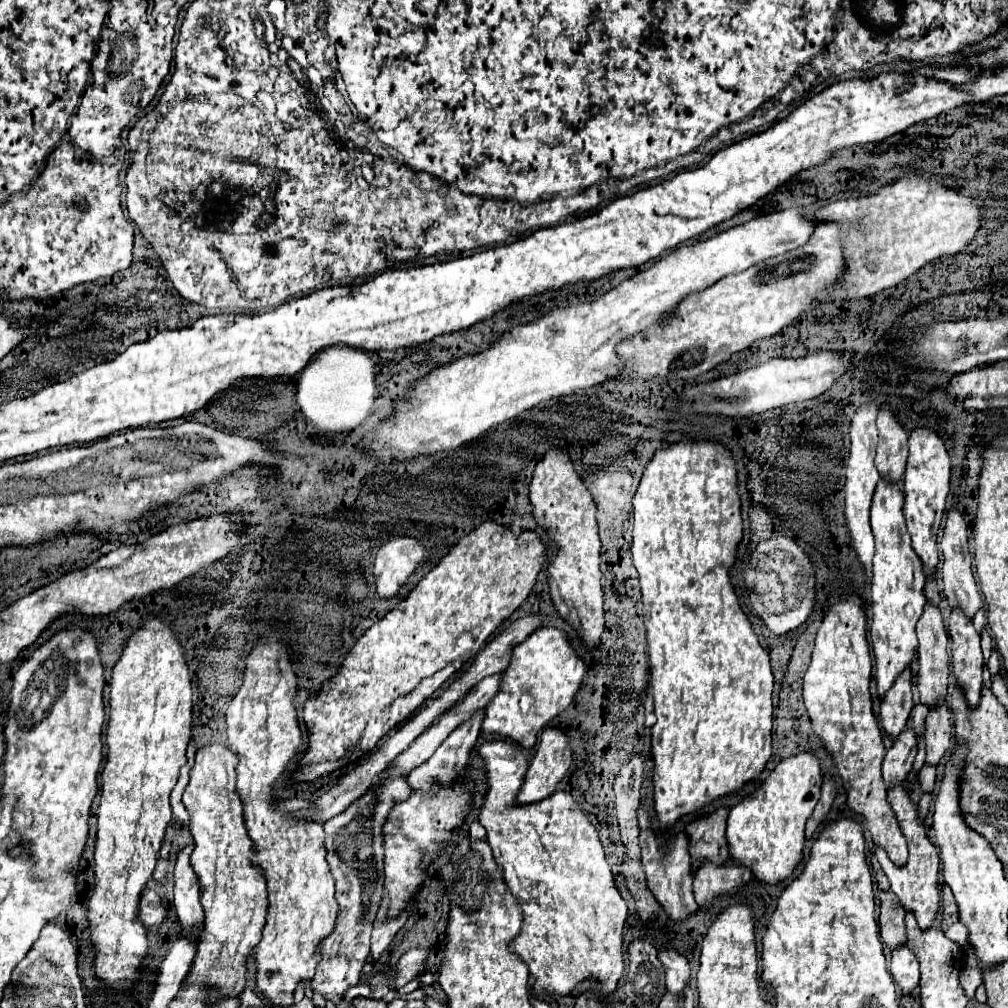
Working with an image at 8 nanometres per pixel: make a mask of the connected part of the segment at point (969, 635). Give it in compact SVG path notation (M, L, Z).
M952 610L950 616L950 650L952 650L952 672L956 684L962 688L970 708L976 708L982 692L982 650L980 634L962 610Z

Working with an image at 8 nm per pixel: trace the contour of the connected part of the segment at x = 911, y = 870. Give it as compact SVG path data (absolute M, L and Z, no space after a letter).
M904 786L892 788L888 792L888 802L890 802L890 808L894 810L894 814L898 818L898 828L902 830L902 836L906 838L906 844L908 844L908 850L910 850L910 858L908 858L908 864L904 868L898 868L898 866L894 866L888 860L884 850L876 848L876 856L878 856L880 866L882 866L888 882L890 882L890 890L898 896L900 904L904 906L904 910L912 912L916 916L920 930L928 930L930 926L934 926L934 918L936 918L936 912L940 908L940 888L938 888L940 856L938 856L938 848L928 840L926 828L918 822L916 804L910 802L910 796L904 790Z

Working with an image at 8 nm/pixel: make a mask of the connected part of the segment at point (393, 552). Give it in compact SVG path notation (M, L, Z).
M394 538L380 546L374 560L374 580L380 598L398 594L400 584L426 560L430 552L414 538Z

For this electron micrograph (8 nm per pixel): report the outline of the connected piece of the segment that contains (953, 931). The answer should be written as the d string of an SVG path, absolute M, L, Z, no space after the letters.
M956 922L946 930L946 938L950 938L958 946L966 946L968 944L968 930L962 922Z

